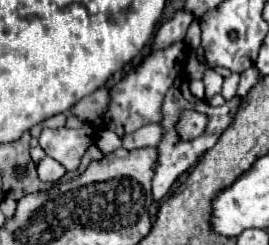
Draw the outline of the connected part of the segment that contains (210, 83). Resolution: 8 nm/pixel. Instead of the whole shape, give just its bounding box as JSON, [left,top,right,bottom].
[202,69,222,99]

